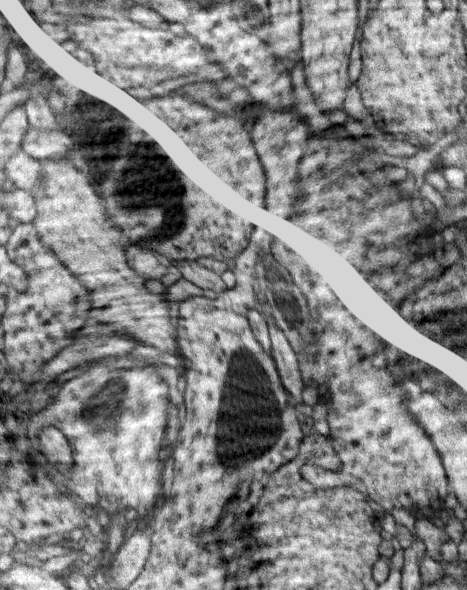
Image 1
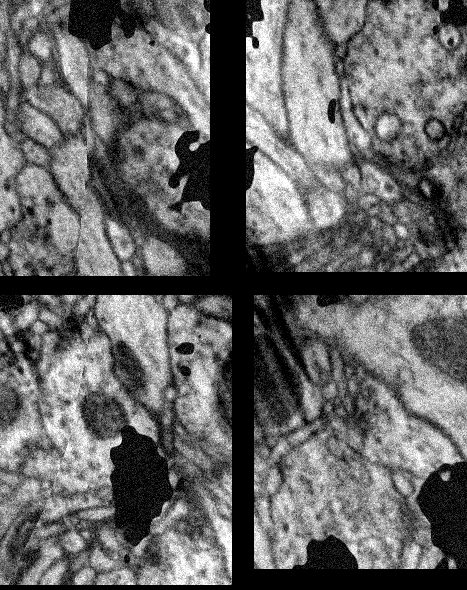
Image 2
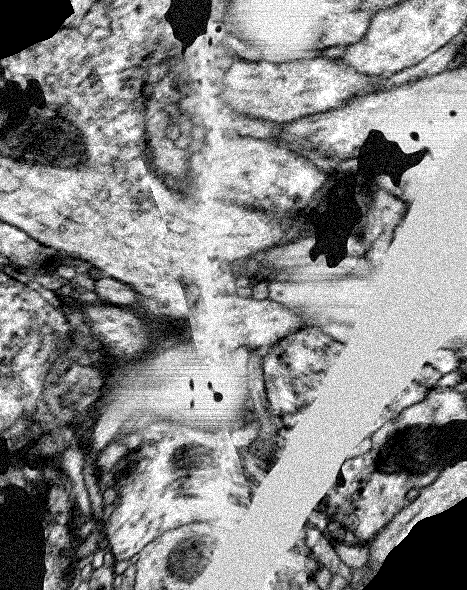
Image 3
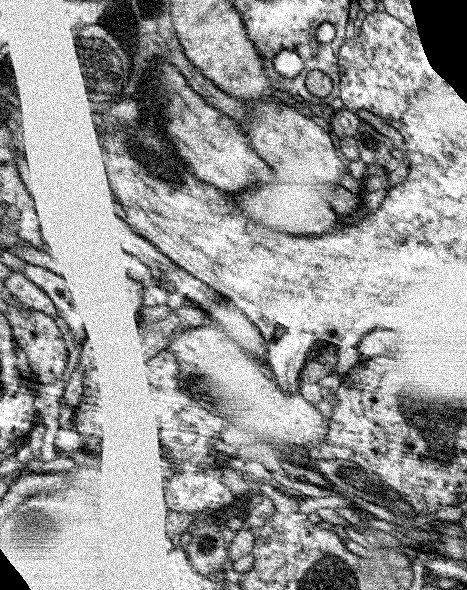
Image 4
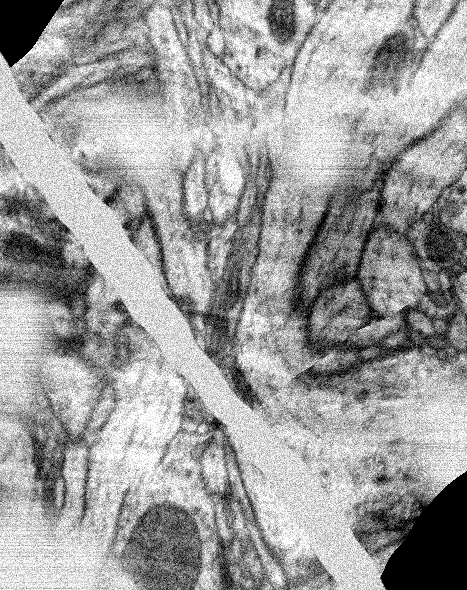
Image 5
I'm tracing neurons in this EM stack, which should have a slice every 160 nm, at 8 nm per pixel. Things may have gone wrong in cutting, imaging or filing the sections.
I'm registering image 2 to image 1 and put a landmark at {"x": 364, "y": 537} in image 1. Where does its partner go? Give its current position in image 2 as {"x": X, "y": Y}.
{"x": 386, "y": 509}

